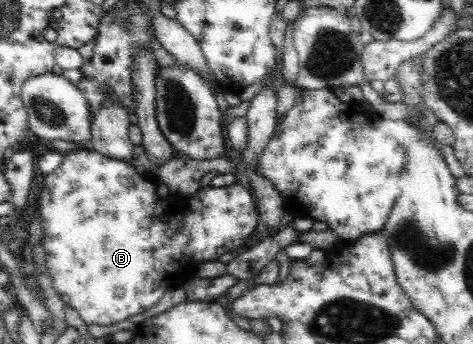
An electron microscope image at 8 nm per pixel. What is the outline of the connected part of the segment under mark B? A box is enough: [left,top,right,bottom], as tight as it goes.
[40,148,256,326]

